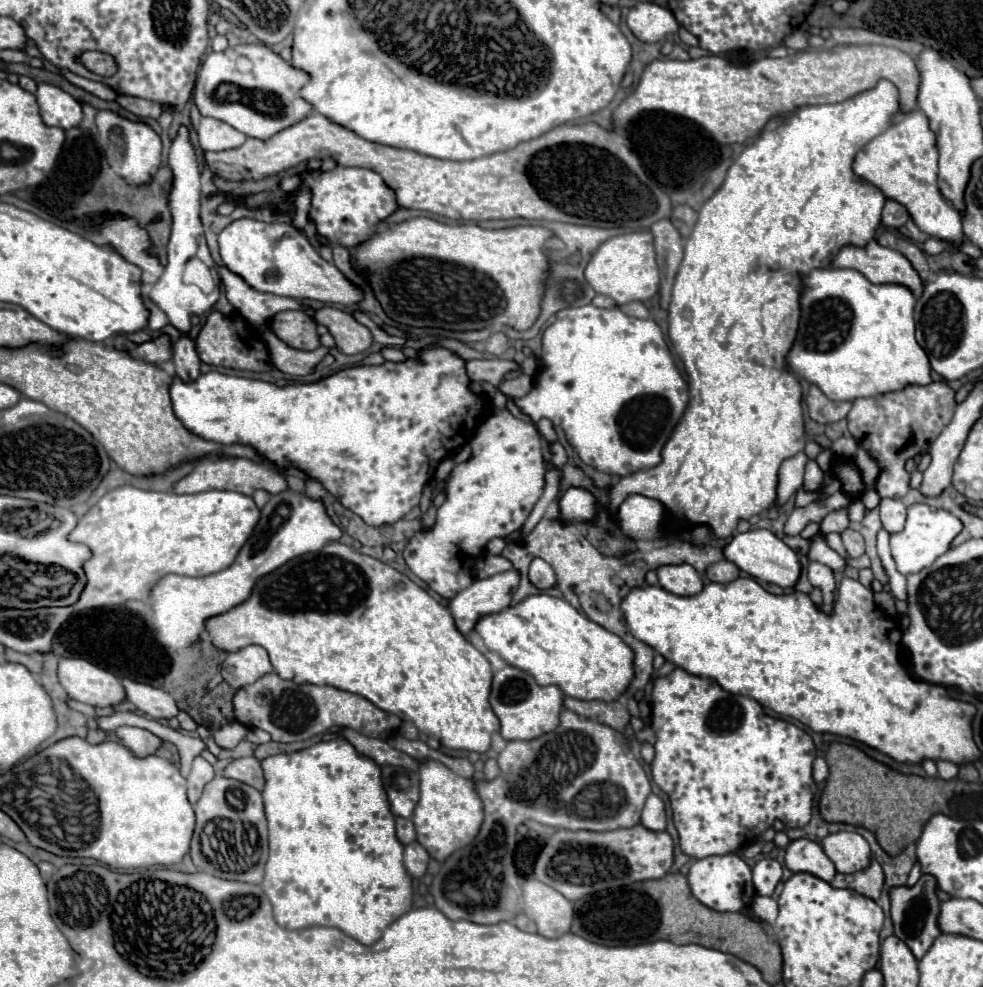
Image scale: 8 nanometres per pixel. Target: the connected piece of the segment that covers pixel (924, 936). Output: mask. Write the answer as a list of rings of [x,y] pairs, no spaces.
[[[921,874],[919,882],[915,886],[895,886],[889,890],[891,920],[895,926],[895,936],[901,938],[911,948],[911,952],[915,954],[917,960],[929,950],[933,940],[941,934],[941,928],[939,928],[941,902],[937,898],[937,890],[939,890],[937,880],[931,874]]]

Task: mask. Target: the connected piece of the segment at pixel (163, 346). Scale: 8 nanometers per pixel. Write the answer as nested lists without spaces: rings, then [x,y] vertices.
[[[159,336],[155,340],[145,342],[145,344],[131,344],[129,342],[127,352],[131,356],[141,356],[143,360],[147,360],[151,364],[161,364],[171,358],[171,342],[167,336]]]

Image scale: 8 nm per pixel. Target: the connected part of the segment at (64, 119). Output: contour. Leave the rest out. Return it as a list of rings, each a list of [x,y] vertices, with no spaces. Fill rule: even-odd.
[[[39,84],[35,96],[41,108],[41,118],[47,126],[59,126],[63,130],[69,130],[73,126],[79,126],[79,122],[83,120],[81,102],[77,102],[61,88],[51,84]]]

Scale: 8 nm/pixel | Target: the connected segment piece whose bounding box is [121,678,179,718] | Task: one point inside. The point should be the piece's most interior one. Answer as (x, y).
(157, 703)

